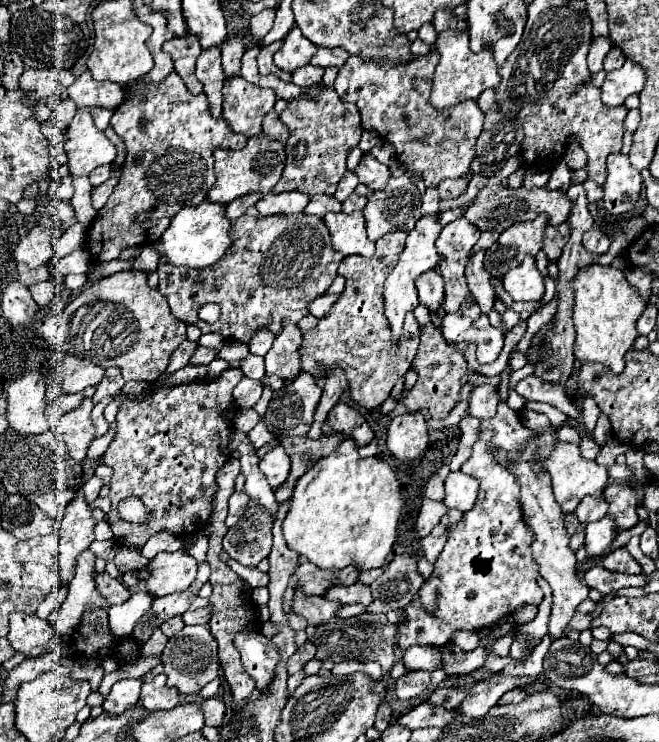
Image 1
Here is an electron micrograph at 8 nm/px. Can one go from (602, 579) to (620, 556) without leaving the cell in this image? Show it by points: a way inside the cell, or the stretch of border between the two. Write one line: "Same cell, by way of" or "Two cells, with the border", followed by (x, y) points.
Two cells, with the border (601, 565), (612, 572), (621, 572), (629, 575), (640, 575), (643, 573)

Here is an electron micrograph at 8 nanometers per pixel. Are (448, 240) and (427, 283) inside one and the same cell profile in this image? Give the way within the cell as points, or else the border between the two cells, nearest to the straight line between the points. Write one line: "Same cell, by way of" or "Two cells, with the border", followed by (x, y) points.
Two cells, with the border (434, 269), (437, 272), (437, 275), (440, 275), (443, 278), (443, 291), (445, 291), (444, 305)

